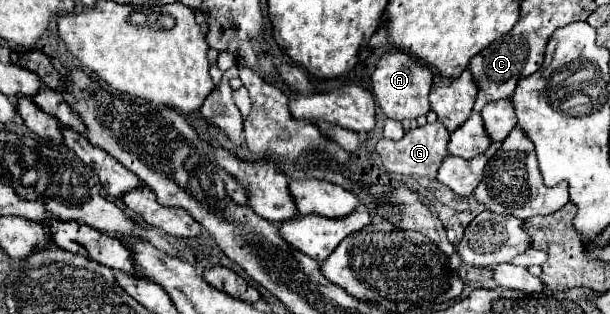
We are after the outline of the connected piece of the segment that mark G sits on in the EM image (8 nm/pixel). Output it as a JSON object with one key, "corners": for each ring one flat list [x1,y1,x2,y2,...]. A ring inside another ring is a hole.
{"corners":[[434,122,434,124,426,124,422,128,412,128,404,134,402,140,378,140,376,144,376,152,384,164,384,168,388,172,396,174,410,174,410,176,426,176,426,178,436,178,436,170,440,166,440,162,448,156,448,150,446,150,446,144,448,144,448,130,440,124,440,122]]}

